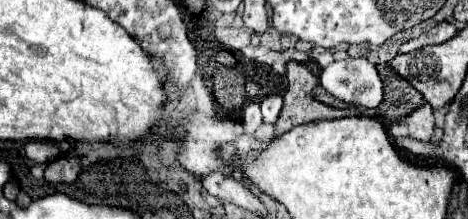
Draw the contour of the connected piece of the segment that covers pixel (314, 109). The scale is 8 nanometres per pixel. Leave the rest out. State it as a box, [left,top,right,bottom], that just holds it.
[275,62,359,136]

